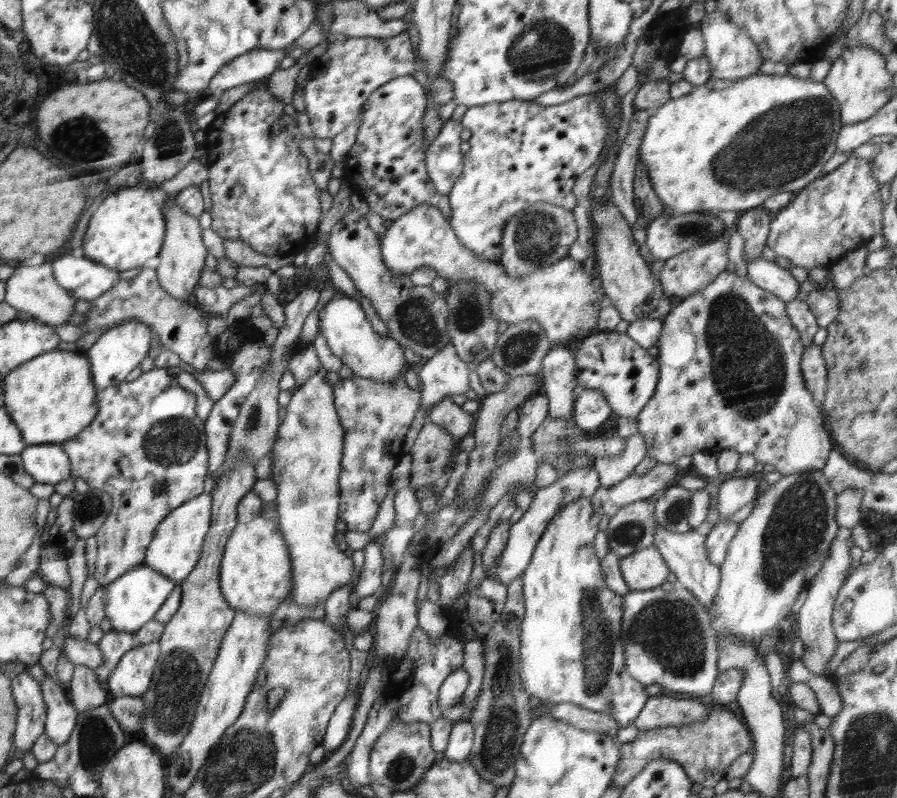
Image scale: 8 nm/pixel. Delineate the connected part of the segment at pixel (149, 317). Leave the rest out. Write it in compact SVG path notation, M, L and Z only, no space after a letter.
M157 257L151 258L140 274L134 276L132 280L120 280L110 290L91 300L90 309L84 313L86 319L80 322L82 334L109 329L124 323L126 319L138 319L142 323L150 325L154 333L160 338L160 345L165 349L170 349L178 354L180 360L188 363L198 374L210 371L208 362L214 358L222 358L220 353L212 352L212 344L217 338L208 334L208 321L204 319L201 312L194 304L184 304L176 298L172 298L160 285L157 278L159 260Z

